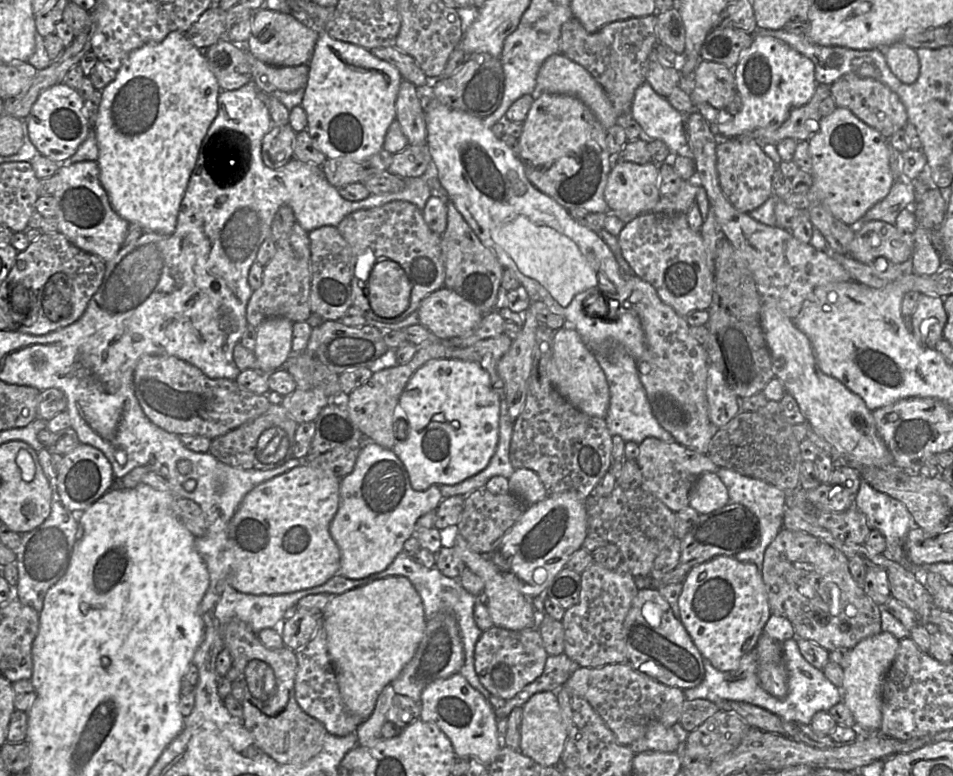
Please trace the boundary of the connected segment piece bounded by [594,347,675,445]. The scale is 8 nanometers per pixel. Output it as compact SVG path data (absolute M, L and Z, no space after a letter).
M620 347L609 353L594 353L594 355L609 385L610 403L605 421L610 434L619 435L625 442L633 441L638 445L648 437L658 438L665 442L675 442L673 436L658 423L652 413L651 405L639 378L636 360Z

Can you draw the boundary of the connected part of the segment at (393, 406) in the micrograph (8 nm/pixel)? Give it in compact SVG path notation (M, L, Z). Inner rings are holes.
M437 342L419 346L416 354L408 363L398 364L375 372L365 384L352 391L346 397L346 408L367 441L373 441L384 448L393 449L395 443L399 442L397 440L400 426L398 426L395 435L395 420L398 416L398 403L403 390L418 368L429 360L444 358L448 352L448 347L454 346L445 346Z

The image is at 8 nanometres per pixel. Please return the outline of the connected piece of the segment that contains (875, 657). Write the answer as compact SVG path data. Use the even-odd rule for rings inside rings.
M889 632L861 640L849 651L848 664L843 668L841 701L851 711L860 731L880 730L882 723L882 685L899 647L899 640Z

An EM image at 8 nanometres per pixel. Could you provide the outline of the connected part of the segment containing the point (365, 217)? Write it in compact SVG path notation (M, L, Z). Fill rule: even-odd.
M392 201L379 207L357 210L347 215L337 229L356 256L355 277L352 281L353 306L361 310L367 321L375 320L388 324L401 322L418 310L427 295L444 286L445 266L441 235L428 227L423 212L416 205L406 201ZM379 258L388 258L398 263L412 284L408 308L394 318L378 316L372 310L368 299L367 281Z

